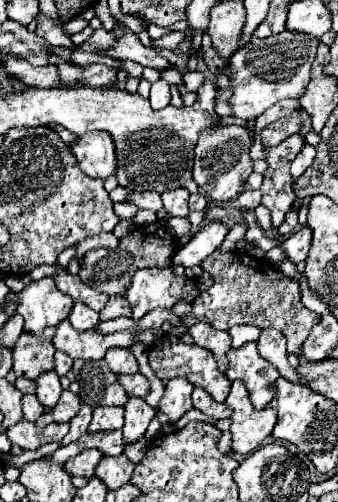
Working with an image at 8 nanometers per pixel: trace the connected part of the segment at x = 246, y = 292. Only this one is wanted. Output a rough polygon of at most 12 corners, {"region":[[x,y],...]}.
{"region":[[245,252],[209,254],[213,286],[183,326],[277,328],[301,354],[319,314],[299,284]]}

